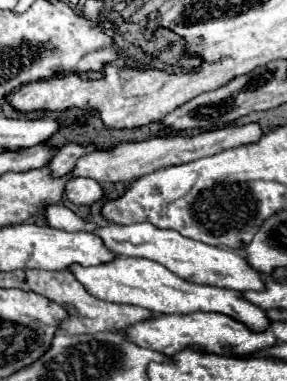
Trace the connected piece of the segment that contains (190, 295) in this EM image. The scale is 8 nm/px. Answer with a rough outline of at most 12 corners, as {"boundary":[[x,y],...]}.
{"boundary":[[118,256],[68,270],[92,296],[158,314],[220,312],[266,330],[240,292]]}

